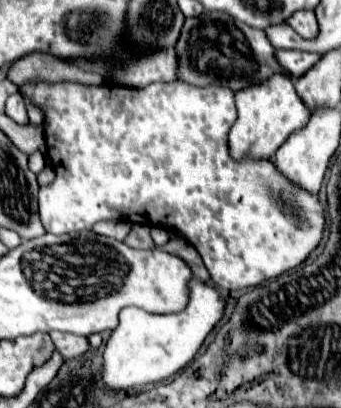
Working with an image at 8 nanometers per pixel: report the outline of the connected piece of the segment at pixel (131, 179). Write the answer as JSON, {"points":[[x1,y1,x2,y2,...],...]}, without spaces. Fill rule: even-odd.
{"points":[[174,81,174,83,150,83,148,87,142,89,130,89,130,87,118,87,118,85,80,85,80,83,26,83,22,85,22,91,42,107,44,111,44,133,46,133,46,147,48,147,48,157,54,165,56,179,50,185,40,187,38,193,38,209,40,209,40,221,48,233,62,235,70,231,90,231,94,223,102,219,116,219,126,221,126,223,144,223,148,225,166,225,174,231,180,231,190,245,196,247,196,251,202,255,212,281,226,291,238,291,246,287,254,287,262,283,264,279,278,277,280,273,300,265,308,253,318,245,322,237,322,227,324,227,324,207,318,203,316,195,310,195,298,187,294,187,290,181,286,181,274,167,272,159,264,161,240,161,234,163,234,159,228,155,228,131,232,123,236,121,236,107,234,107,234,93,228,87,194,87,184,81]]}

